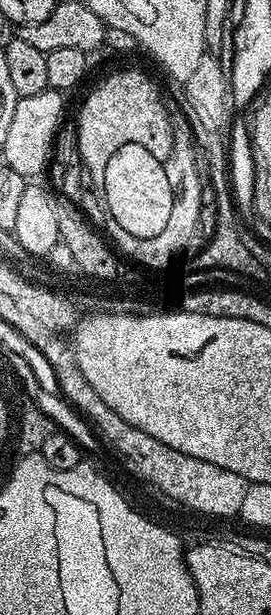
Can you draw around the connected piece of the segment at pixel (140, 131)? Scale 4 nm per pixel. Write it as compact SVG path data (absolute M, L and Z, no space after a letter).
M115 71L108 79L101 80L80 105L77 126L83 160L99 185L101 177L105 177L105 161L113 155L113 149L124 149L127 143L141 143L159 159L177 150L171 115L154 81L143 71Z

